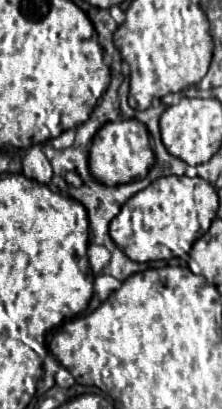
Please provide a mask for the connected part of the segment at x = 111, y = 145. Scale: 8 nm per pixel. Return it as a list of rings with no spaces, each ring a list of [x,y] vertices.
[[[124,119],[116,123],[106,123],[98,129],[98,133],[92,139],[92,149],[90,149],[90,173],[94,175],[96,181],[104,185],[122,185],[130,181],[144,179],[154,165],[154,151],[150,147],[150,135],[144,123],[138,119]]]

